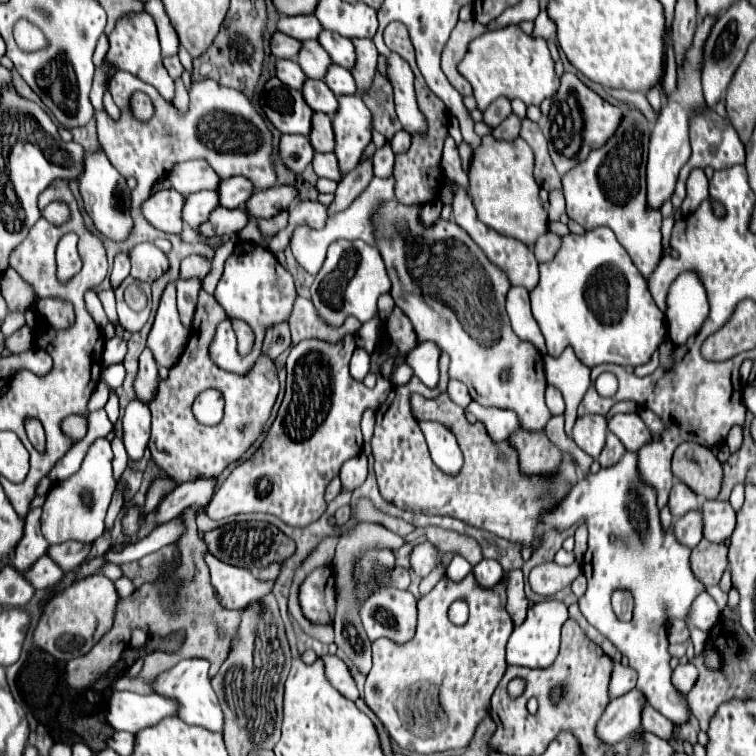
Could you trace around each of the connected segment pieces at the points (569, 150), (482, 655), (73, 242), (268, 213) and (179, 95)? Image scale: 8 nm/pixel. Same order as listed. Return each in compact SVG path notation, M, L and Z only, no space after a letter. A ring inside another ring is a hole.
M564 73L562 85L548 113L548 123L542 127L548 139L548 149L556 165L556 171L564 175L566 171L582 163L590 151L602 147L602 143L606 143L606 139L614 135L620 121L622 121L622 109L610 105L606 99L594 93L588 85L584 85L574 73Z
M468 575L464 581L460 581L460 583L454 583L452 579L448 579L448 577L444 577L428 595L424 595L424 597L420 597L418 599L418 627L416 627L416 637L410 641L410 643L406 643L406 645L396 645L396 643L392 643L390 639L376 639L374 643L372 643L372 657L374 657L374 665L372 665L372 669L370 669L370 673L368 673L368 677L366 677L366 685L364 685L364 699L366 699L366 703L368 703L368 707L380 717L380 721L386 725L386 729L388 729L388 733L390 733L390 737L402 747L402 749L410 749L410 751L418 751L418 753L440 753L440 751L450 751L450 749L464 749L464 747L468 747L468 743L470 743L470 739L474 737L474 731L476 731L476 727L478 727L478 723L484 719L484 717L488 717L488 713L490 713L490 697L492 697L492 693L494 693L494 689L496 689L496 685L498 685L498 681L502 679L502 675L504 675L504 671L506 671L506 659L504 659L504 649L506 649L506 641L508 641L508 637L510 637L510 633L512 633L512 619L510 619L510 615L508 615L508 611L506 611L506 587L504 587L504 583L500 581L498 585L494 585L492 589L484 589L484 587L480 587L478 583L476 583L476 579L474 579L474 575ZM464 593L466 593L466 601L468 601L468 605L470 605L470 619L468 619L468 623L466 625L462 625L462 627L458 627L458 625L454 625L454 623L450 623L450 619L448 619L448 607L452 605L452 601L456 601L456 599L464 599ZM418 681L428 681L428 683L434 683L434 685L438 685L438 689L440 689L440 703L442 703L442 709L444 709L444 713L446 713L446 717L448 717L448 725L446 725L446 729L442 731L442 733L438 733L438 735L434 735L434 737L418 737L418 735L414 735L410 729L406 729L402 723L400 723L400 717L398 717L398 711L396 711L396 703L392 701L392 695L394 695L394 691L398 691L398 695L404 691L404 689L408 689L410 687L410 683L418 683ZM374 685L380 689L380 693L374 693Z
M66 233L58 241L56 265L58 265L58 281L60 283L68 283L68 279L72 279L82 269L82 261L78 255L78 235Z
M276 185L266 191L254 191L246 203L246 209L252 217L270 219L288 209L294 201L298 201L298 189L294 185Z
M181 78L175 80L175 85L176 95L173 104L179 109L180 113L183 114L187 112L189 108L189 95Z

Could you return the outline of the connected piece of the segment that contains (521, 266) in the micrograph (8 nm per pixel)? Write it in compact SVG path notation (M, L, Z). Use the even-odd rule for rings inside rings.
M448 181L448 183L454 189L454 203L452 203L452 219L454 219L454 223L458 223L480 245L480 249L486 253L486 257L508 275L512 285L520 285L520 287L526 287L528 291L532 291L538 285L538 261L534 259L532 249L526 247L524 243L516 241L516 239L512 239L512 237L504 237L504 235L496 233L494 229L486 227L476 217L476 209L474 209L468 193L460 185L456 185L456 183L452 183L452 181Z

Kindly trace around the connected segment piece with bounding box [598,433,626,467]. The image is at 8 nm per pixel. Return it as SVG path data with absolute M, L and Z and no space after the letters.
M610 433L610 435L606 437L606 447L604 447L604 451L600 453L600 459L598 459L598 461L600 461L602 467L614 465L624 453L626 453L626 449L622 447L622 441Z

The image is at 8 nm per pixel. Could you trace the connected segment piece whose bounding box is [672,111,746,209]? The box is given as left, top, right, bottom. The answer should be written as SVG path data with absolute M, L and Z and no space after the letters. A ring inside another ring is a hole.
M706 111L696 115L692 121L690 121L690 143L692 143L692 157L690 161L682 167L680 171L680 177L678 177L678 183L676 183L676 191L672 195L672 205L674 209L678 209L686 197L686 189L684 189L684 183L690 175L692 169L706 169L706 167L712 167L712 169L728 169L732 165L738 165L738 163L744 163L746 157L744 157L744 145L736 133L736 129L732 127L732 123L726 119L726 117L720 117L716 111Z

